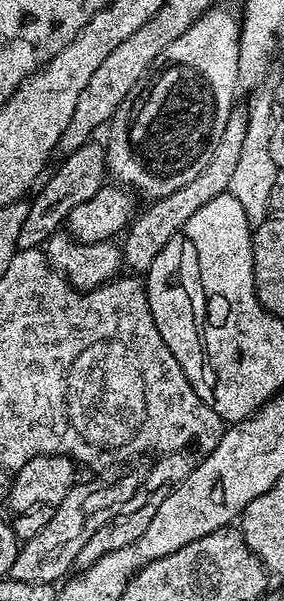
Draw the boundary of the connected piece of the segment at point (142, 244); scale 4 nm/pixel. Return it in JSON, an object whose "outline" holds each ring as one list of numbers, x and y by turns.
{"outline":[[245,117,229,119,227,129,223,129,223,137,219,137,219,145,215,149,215,153,211,153,211,161,207,161,207,169,203,169,203,173,199,173,199,177,195,177,195,181,183,185,183,189,175,189,175,193,167,193,167,197,152,200,146,206,149,208,146,211,144,208,129,224,123,235,123,240,125,239,123,263,126,268,130,267,133,270,130,272,149,272,151,261,155,261,155,257,159,257,159,253,163,253,163,245,167,245,171,241,171,237,175,237,175,233,179,233,179,229,183,229,183,225,187,225,187,221,191,221,193,214,199,213,199,209,203,209,203,205,207,205,207,201,215,201,215,197,228,192,231,177,234,176,239,155,243,150,244,138,247,137,247,127,248,121]]}

